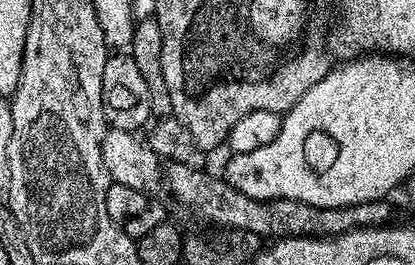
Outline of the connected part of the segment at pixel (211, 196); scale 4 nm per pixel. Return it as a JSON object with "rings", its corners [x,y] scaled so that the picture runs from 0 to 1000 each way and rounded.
{"rings":[[[407,615],[395,634],[393,675],[407,691],[407,721],[446,781],[477,796],[508,842],[525,842],[525,860],[559,864],[583,879],[602,872],[627,887],[631,906],[672,902],[795,902],[827,879],[846,879],[877,857],[925,857],[940,838],[947,781],[928,751],[884,758],[865,774],[834,781],[761,781],[740,774],[740,758],[699,751],[617,751],[576,728],[540,668],[520,675],[501,660],[501,642],[453,630],[439,615]]]}

